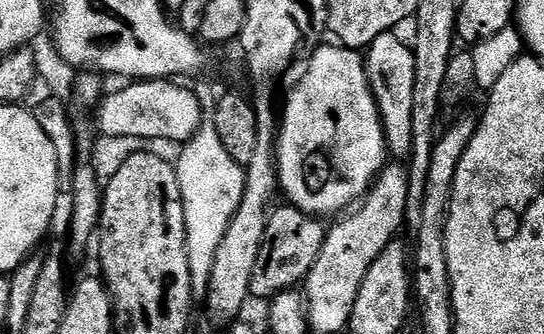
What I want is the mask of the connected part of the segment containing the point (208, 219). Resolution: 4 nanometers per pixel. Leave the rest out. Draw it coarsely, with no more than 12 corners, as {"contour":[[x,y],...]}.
{"contour":[[213,120],[181,149],[190,283],[204,291],[246,186]]}

